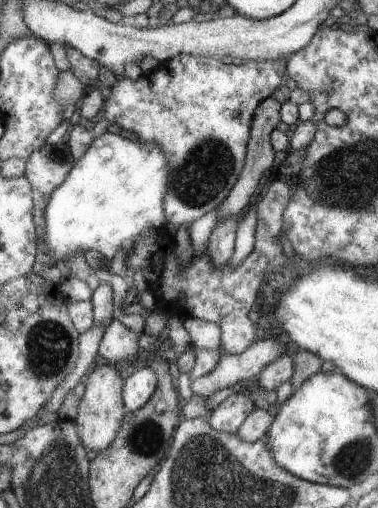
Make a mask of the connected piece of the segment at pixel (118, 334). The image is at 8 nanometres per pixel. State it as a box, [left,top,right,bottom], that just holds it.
[99,319,142,365]

